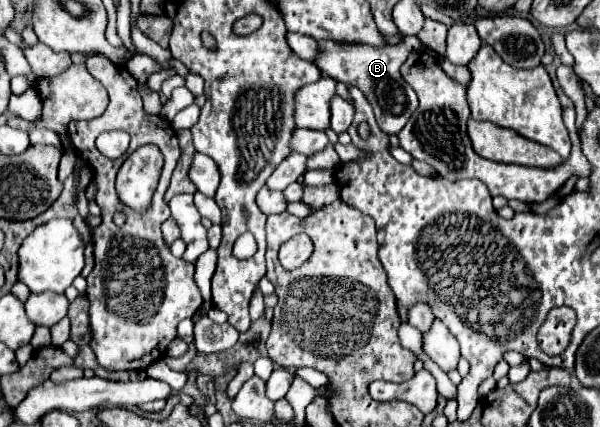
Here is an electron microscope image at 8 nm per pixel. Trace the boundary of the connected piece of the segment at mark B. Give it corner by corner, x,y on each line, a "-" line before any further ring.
404,36
400,44
384,46
384,48
360,46
360,44
348,46
348,44
336,44
330,40
318,40
318,42
320,42
320,54
314,64
322,72
326,72
330,78
358,86
366,94
368,102
372,104
380,130
386,134
398,134
406,126
410,114
418,108
416,92
404,82
400,74
400,66
406,62
412,50
422,48
420,40
416,36

